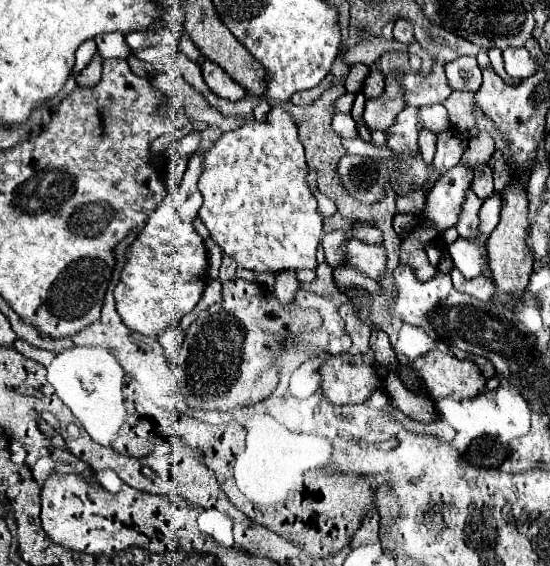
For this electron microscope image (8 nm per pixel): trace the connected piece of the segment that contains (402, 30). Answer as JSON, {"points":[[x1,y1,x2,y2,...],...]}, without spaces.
{"points":[[398,19,396,25,394,25,394,37,402,43,412,43,414,41,414,35,412,35,412,23,408,19]]}

